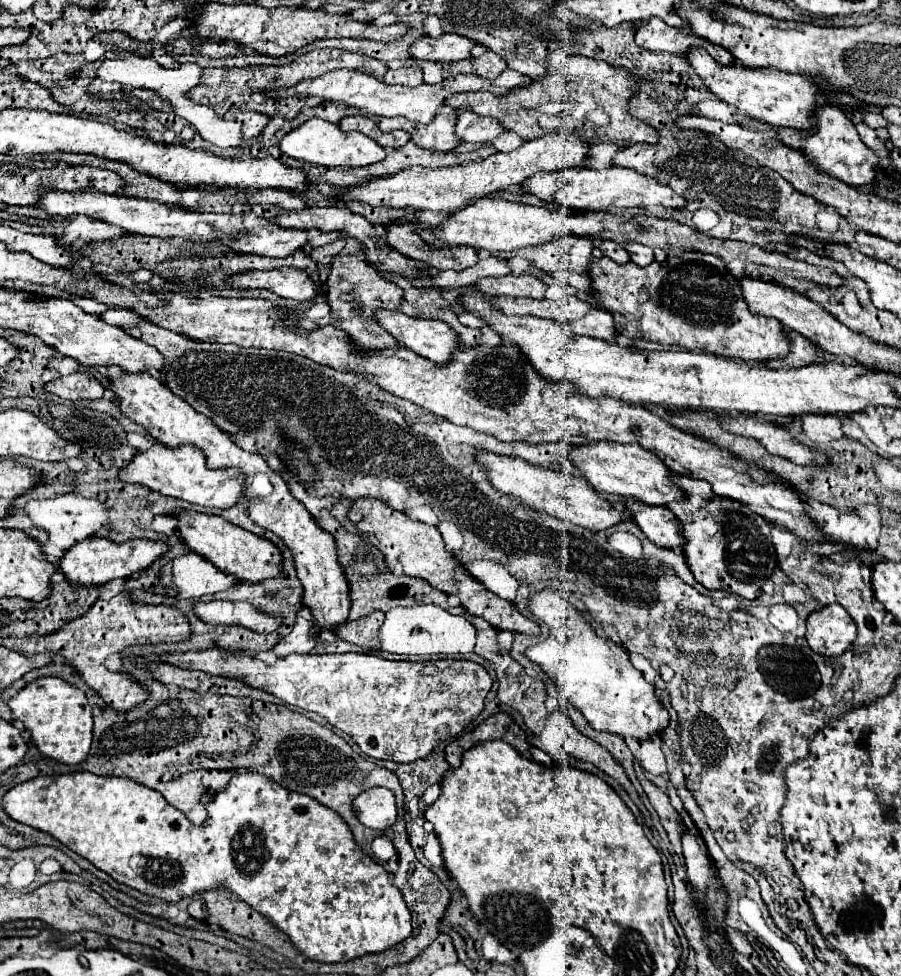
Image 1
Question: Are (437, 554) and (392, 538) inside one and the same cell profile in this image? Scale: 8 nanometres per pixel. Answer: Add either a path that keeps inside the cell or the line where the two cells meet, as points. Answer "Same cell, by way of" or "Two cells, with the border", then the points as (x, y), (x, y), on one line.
Same cell, by way of (414, 546)

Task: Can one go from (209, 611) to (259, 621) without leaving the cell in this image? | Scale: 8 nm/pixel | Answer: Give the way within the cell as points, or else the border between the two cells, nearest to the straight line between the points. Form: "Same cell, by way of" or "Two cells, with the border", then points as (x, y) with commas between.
Same cell, by way of (235, 617)

